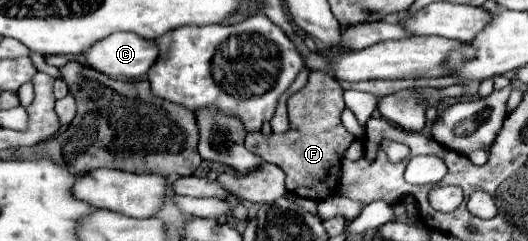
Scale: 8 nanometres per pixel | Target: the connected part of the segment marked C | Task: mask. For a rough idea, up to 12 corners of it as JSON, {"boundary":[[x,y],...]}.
{"boundary":[[114,32],[84,52],[108,76],[140,78],[154,40]]}

